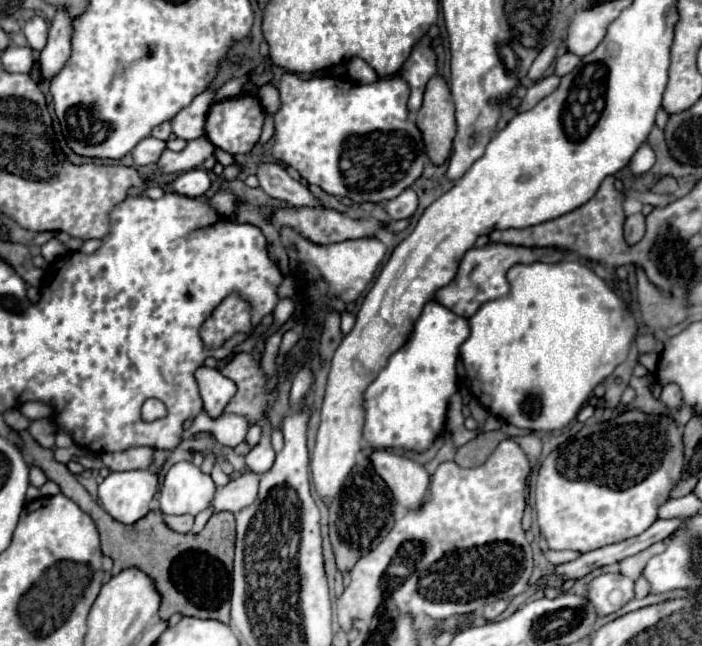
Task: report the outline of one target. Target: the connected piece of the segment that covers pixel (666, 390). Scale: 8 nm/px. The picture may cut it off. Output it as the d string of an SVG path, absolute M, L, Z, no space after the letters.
M669 383L669 385L665 385L663 389L661 389L661 397L659 397L669 409L677 409L681 403L683 403L683 399L681 399L681 389L675 385L675 383Z

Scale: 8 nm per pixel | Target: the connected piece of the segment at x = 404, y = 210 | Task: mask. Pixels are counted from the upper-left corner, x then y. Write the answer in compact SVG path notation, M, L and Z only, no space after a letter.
M413 189L403 191L399 199L391 199L391 203L385 205L385 211L389 219L409 219L417 209L417 195Z

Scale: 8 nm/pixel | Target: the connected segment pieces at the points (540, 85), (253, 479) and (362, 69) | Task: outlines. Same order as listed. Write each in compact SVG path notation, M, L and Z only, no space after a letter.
M549 75L549 77L543 77L541 81L535 81L533 87L529 87L519 111L529 111L531 107L535 107L541 99L545 99L547 95L551 95L561 83L561 77L559 75Z
M255 473L241 475L237 479L233 479L229 485L225 485L223 489L217 489L209 507L213 509L213 513L241 511L243 507L247 507L255 501L257 485L259 485L259 475L255 475Z
M351 59L347 63L347 69L349 69L351 79L357 81L357 83L373 83L373 81L377 81L375 71L363 59Z

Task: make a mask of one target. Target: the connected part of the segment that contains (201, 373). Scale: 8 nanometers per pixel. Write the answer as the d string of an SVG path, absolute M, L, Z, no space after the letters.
M205 365L197 369L195 379L199 383L199 391L201 391L205 411L211 417L219 417L223 413L223 407L227 405L227 401L237 391L235 383L231 379L223 377L219 373L219 369L211 369L211 367L205 367Z

